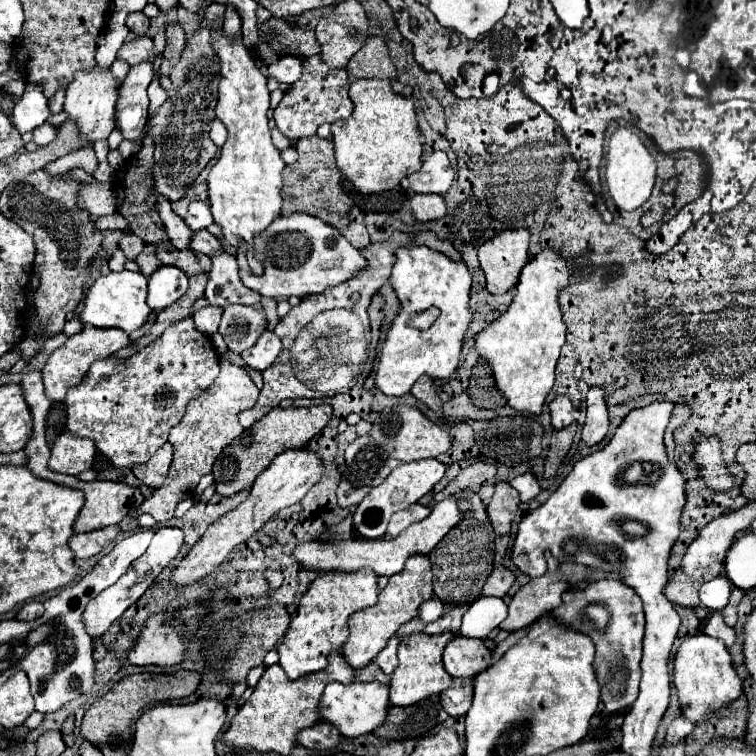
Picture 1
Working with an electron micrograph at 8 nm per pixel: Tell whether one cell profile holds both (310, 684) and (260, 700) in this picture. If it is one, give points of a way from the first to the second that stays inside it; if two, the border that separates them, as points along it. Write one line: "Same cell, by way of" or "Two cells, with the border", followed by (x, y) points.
Same cell, by way of (286, 693)

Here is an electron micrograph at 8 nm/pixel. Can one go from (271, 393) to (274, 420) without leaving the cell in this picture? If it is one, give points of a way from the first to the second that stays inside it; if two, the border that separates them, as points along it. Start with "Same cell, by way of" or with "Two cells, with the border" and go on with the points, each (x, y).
Two cells, with the border (244, 429), (249, 429), (255, 421), (267, 415), (271, 409), (279, 406)

